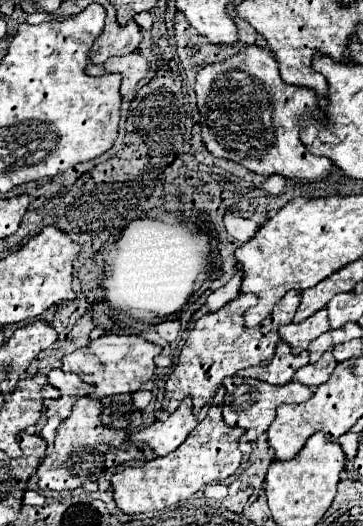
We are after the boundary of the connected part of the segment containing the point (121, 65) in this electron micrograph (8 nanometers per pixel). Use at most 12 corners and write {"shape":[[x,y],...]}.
{"shape":[[138,54],[110,58],[104,64],[86,64],[88,76],[122,74],[124,96],[148,72],[148,62]]}

